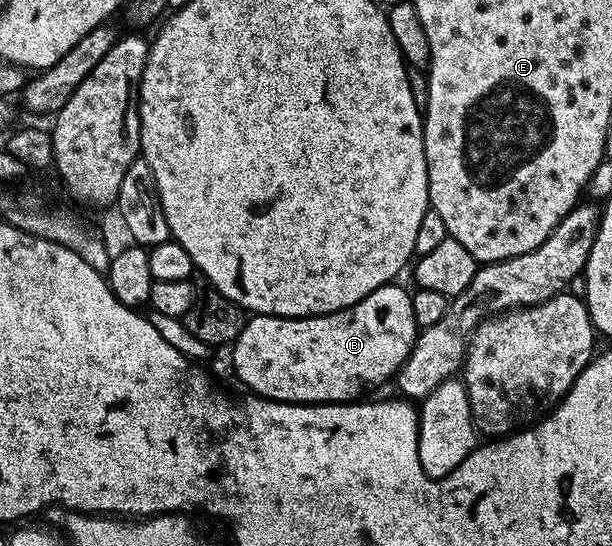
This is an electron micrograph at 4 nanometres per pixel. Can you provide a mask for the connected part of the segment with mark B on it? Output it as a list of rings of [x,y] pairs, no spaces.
[[[393,282],[374,290],[374,294],[366,294],[362,302],[350,306],[346,310],[338,310],[334,314],[325,316],[303,316],[302,318],[290,318],[289,316],[257,316],[245,319],[242,334],[230,346],[232,352],[232,368],[236,371],[236,376],[248,387],[249,393],[255,394],[265,400],[281,400],[287,404],[346,404],[356,402],[361,399],[363,392],[368,392],[371,388],[376,388],[379,384],[384,384],[393,379],[400,367],[406,362],[410,350],[414,346],[418,329],[414,322],[414,306],[412,305],[412,292],[404,289],[400,282]]]

